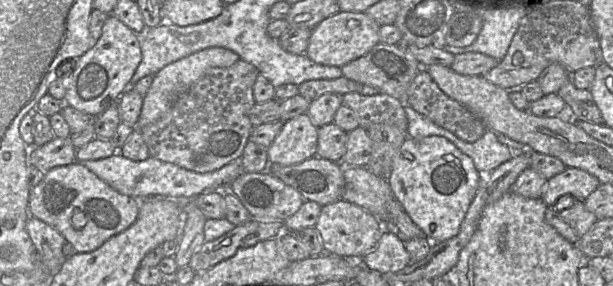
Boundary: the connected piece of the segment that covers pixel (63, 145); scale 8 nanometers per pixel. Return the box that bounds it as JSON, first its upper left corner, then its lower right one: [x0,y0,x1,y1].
[29,137,77,171]

